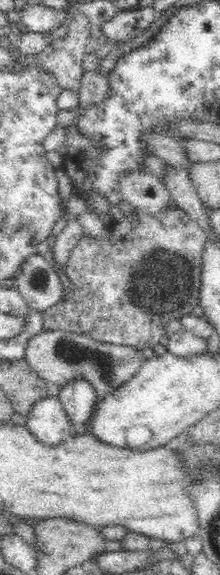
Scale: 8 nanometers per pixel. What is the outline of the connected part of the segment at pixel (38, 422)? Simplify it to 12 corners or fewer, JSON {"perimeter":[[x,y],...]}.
{"perimeter":[[47,396],[26,414],[46,447],[73,435],[59,400]]}

